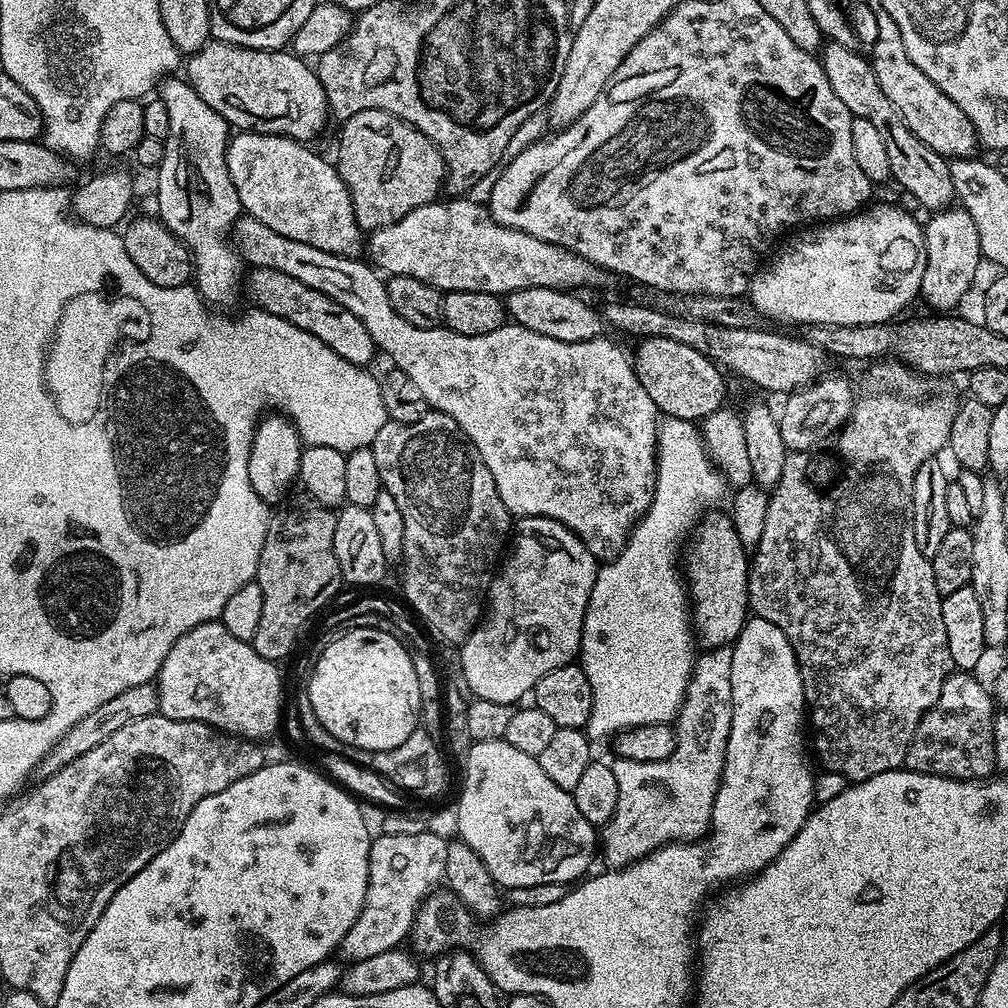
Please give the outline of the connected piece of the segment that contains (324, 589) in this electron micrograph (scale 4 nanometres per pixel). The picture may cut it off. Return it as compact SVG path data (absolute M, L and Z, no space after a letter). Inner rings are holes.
M307 502L301 508L288 508L285 512L271 513L266 538L262 542L262 554L258 558L255 583L262 586L262 619L258 621L258 634L250 641L255 652L262 658L281 662L292 652L300 627L342 588L338 558L334 558L334 526L336 512L323 504Z

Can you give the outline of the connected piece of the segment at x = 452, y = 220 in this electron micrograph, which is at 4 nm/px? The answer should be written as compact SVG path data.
M448 198L445 204L433 202L410 210L406 218L398 218L385 228L377 228L367 237L366 252L371 263L381 273L388 276L409 276L418 278L430 286L440 289L441 293L454 290L478 290L495 296L514 290L526 290L534 286L543 288L562 288L565 290L584 290L587 284L600 284L606 278L606 272L597 264L592 264L576 252L566 250L557 244L542 242L534 234L502 226L493 218L483 203L476 203L469 198Z

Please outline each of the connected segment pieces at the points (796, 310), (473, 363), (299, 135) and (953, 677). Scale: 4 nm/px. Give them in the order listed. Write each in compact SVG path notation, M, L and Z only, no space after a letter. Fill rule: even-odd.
M899 203L892 204L876 204L865 206L859 212L852 213L851 216L841 216L834 220L817 223L815 226L805 227L803 230L797 231L796 236L776 257L773 255L767 261L763 270L757 271L753 276L751 285L746 293L747 299L752 301L757 313L761 317L769 316L772 320L777 320L780 324L800 324L799 326L807 326L809 324L829 324L830 326L866 326L867 324L886 324L895 321L901 315L900 311L920 296L920 287L922 286L922 278L926 270L926 242L924 241L924 230L921 221L916 221L917 217L911 212L902 210Z
M247 214L241 215L236 221L230 239L247 265L252 268L282 270L282 274L290 274L290 278L298 278L298 282L303 282L305 286L324 292L334 302L346 306L350 314L355 314L362 321L362 326L370 330L370 340L373 340L377 349L381 353L385 352L392 359L391 363L394 367L402 370L402 374L409 376L414 381L414 386L422 390L422 398L426 398L429 409L446 414L454 418L454 422L458 422L460 429L468 435L468 441L478 450L482 462L486 462L486 470L494 474L494 486L498 486L498 494L509 514L516 518L541 516L562 522L588 547L590 554L595 556L597 561L611 562L620 555L624 543L628 541L628 535L652 505L656 489L656 436L660 433L662 419L661 413L656 411L654 401L650 399L650 394L646 394L642 382L638 382L638 374L629 353L627 356L614 341L608 340L609 338L558 342L558 338L546 338L546 334L534 334L534 330L526 330L526 326L515 322L506 322L490 334L473 336L458 334L443 326L435 328L414 326L414 322L406 322L406 318L402 318L402 314L398 314L398 310L390 306L390 294L386 294L385 277L371 263L363 264L363 259L330 254L326 250L318 250L318 246L306 246L306 242L294 242L294 238L285 238L283 234L277 234L275 230L270 230L270 226L265 226L264 223L258 222L258 218Z
M213 39L191 53L186 68L187 64L187 83L233 129L312 142L330 121L326 90L317 69L308 68L309 61L291 50L243 48Z
M953 670L942 686L942 694L938 694L938 702L930 706L930 710L918 722L918 730L914 730L914 738L906 750L903 767L909 772L921 772L931 776L945 776L955 780L987 780L997 771L994 754L994 700L988 692L975 680L972 672Z

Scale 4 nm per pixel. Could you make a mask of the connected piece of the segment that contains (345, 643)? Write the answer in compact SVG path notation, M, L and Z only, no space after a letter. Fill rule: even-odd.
M372 628L350 629L343 634L337 635L336 640L332 640L320 652L320 657L316 660L316 665L312 668L312 677L306 680L309 692L310 704L313 706L313 712L318 716L318 721L322 722L322 726L326 728L334 736L350 746L361 748L367 752L377 752L378 750L394 750L394 746L402 746L402 742L406 742L406 738L410 738L410 734L417 731L418 725L422 720L422 709L420 707L420 691L418 690L418 677L414 675L414 662L412 661L412 653L401 641L399 635L392 636L384 633L382 630Z

